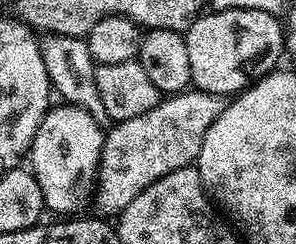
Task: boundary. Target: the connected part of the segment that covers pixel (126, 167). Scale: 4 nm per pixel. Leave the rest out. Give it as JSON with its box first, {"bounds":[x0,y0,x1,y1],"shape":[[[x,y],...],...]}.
{"bounds":[96,88,227,216],"shape":[[[190,88],[183,93],[163,97],[158,106],[152,108],[152,112],[144,112],[144,116],[114,122],[102,139],[96,179],[97,213],[117,216],[160,176],[166,176],[176,168],[194,166],[200,156],[200,144],[204,144],[204,132],[212,128],[216,116],[220,116],[227,105],[223,95]]]}

